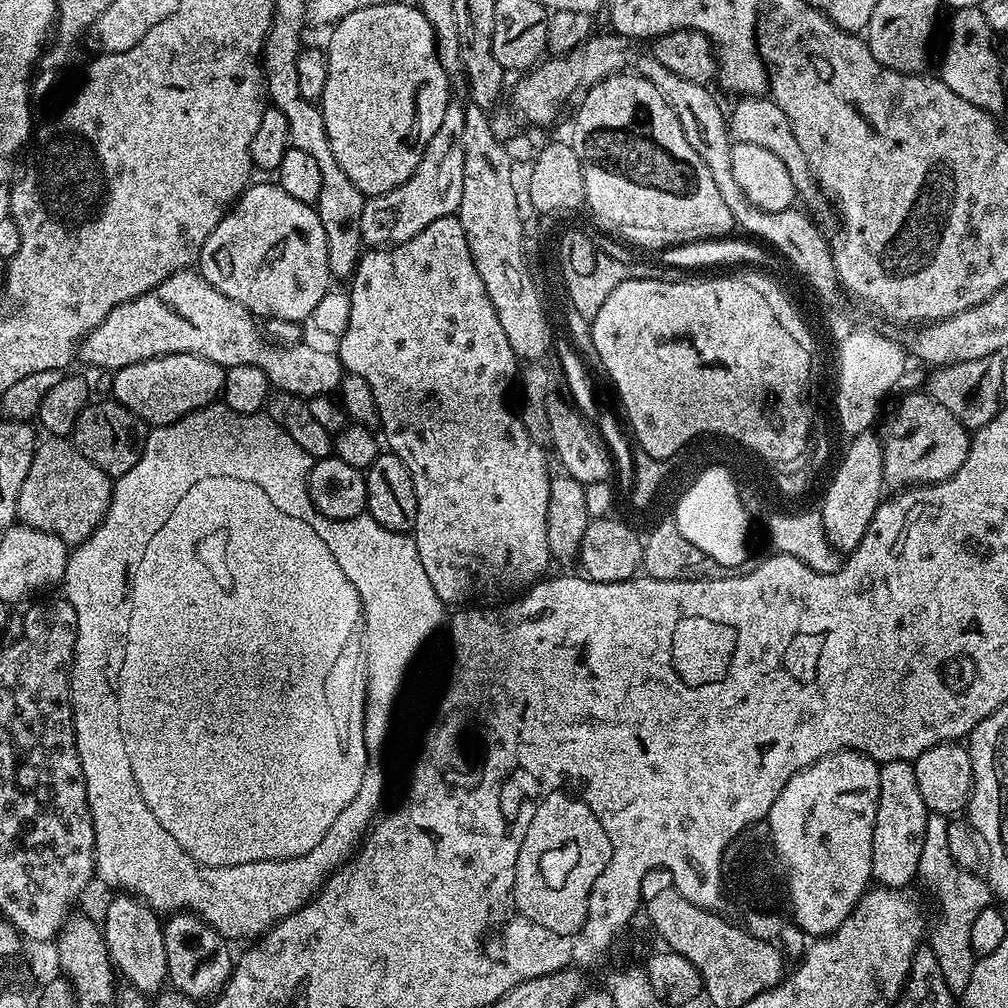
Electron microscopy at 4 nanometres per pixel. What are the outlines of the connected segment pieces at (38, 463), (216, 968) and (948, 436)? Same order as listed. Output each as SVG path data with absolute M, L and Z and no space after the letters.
M44 438L37 443L36 453L32 455L30 470L26 470L26 478L22 478L22 490L18 490L16 503L16 519L21 525L49 532L65 541L69 546L81 544L97 526L104 521L106 510L112 501L113 477L107 476L90 458L83 456L71 439Z
M183 910L169 915L163 921L164 941L166 942L166 966L168 967L168 984L177 988L182 994L194 998L197 1002L208 1002L223 992L224 987L228 985L228 979L232 976L234 967L234 952L230 947L229 941L221 932L210 927L205 920L191 912Z
M920 390L909 391L905 396L908 397L893 410L892 417L885 422L882 431L884 482L889 489L896 488L892 490L907 490L913 486L927 486L950 479L960 469L962 462L966 462L970 443L969 429L964 428L962 422L958 422L958 418L946 410L946 406Z

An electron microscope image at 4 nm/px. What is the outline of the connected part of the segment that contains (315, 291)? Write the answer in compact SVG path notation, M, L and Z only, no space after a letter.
M279 183L255 184L244 189L218 226L214 226L210 238L206 238L200 251L198 271L206 278L206 282L210 282L210 286L214 286L214 290L226 294L226 298L238 302L257 318L304 322L330 291L326 266L326 230L322 230L322 222L313 205L298 202L298 198L286 194Z

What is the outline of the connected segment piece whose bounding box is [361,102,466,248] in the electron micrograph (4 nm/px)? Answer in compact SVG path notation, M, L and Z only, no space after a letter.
M450 102L437 133L427 143L422 161L415 172L394 190L386 194L367 197L361 217L362 236L369 247L385 247L409 241L438 218L455 215L462 202L463 167L465 151L462 147L466 128L465 105Z

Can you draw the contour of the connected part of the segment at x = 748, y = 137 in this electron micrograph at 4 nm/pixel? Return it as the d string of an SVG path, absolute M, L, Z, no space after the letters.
M769 97L744 98L738 101L734 110L730 112L730 123L728 132L731 139L738 144L749 144L750 146L762 146L762 150L770 150L786 166L790 178L794 182L799 199L812 200L816 195L821 195L822 189L812 175L812 167L802 154L802 146L798 146L798 138L794 136L794 130L790 126L790 118L782 114L782 110Z

